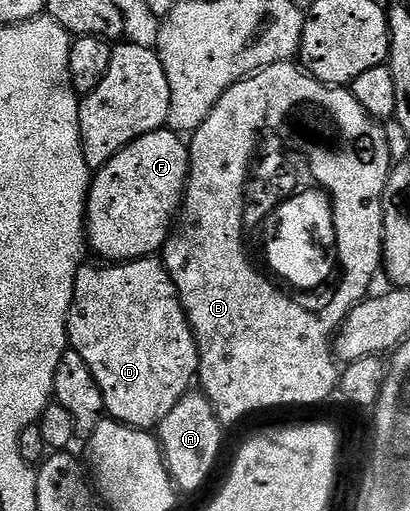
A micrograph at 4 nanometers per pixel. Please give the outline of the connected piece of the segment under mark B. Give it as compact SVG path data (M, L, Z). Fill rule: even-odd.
M283 61L261 69L259 73L245 77L243 81L230 87L226 91L226 95L222 95L222 99L218 99L214 111L210 111L210 115L202 123L202 127L198 127L195 133L191 134L188 145L188 183L184 190L184 199L178 220L175 222L168 241L164 244L162 260L168 269L168 274L172 277L172 282L176 285L180 302L188 316L192 333L196 337L196 346L200 352L199 388L214 407L221 425L231 427L235 421L240 421L243 417L258 412L259 409L280 409L283 405L316 405L319 401L326 400L332 392L334 394L337 392L341 370L338 368L338 361L334 356L334 338L340 326L350 315L352 308L369 296L370 290L368 288L371 287L376 272L379 274L382 269L384 192L388 186L388 174L394 168L392 149L388 146L388 133L384 129L387 128L381 122L375 121L364 110L362 103L358 103L351 88L324 85L318 78L304 72L299 64ZM318 193L334 193L336 201L320 201ZM292 201L296 203L296 209L292 209L292 237L290 237L292 245L290 245L290 249L284 249L284 255L298 255L298 265L302 261L308 261L306 253L312 253L312 237L310 237L308 223L318 223L318 231L322 237L330 235L330 219L338 219L338 229L340 229L340 235L336 235L336 245L342 245L346 269L332 269L330 267L330 273L320 283L310 285L306 289L294 287L288 281L282 281L280 285L276 283L274 287L270 287L262 281L262 279L270 279L272 273L276 271L276 265L272 263L272 257L270 257L270 243L274 243L278 237L280 211L286 205L290 205Z

